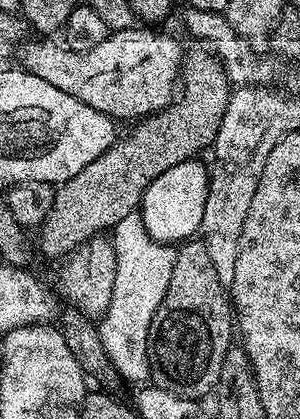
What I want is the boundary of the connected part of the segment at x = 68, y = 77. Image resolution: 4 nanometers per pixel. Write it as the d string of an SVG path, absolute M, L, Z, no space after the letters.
M144 28L140 30L113 30L98 48L92 48L90 52L74 52L67 46L56 40L25 40L18 47L19 69L27 74L38 76L46 80L46 84L54 84L54 88L62 88L74 100L82 100L82 104L90 104L98 112L102 112L107 118L121 120L120 118L132 118L139 120L148 117L149 114L159 114L171 106L178 94L178 83L182 78L185 47L180 47L176 38L168 34L155 34L155 29Z

